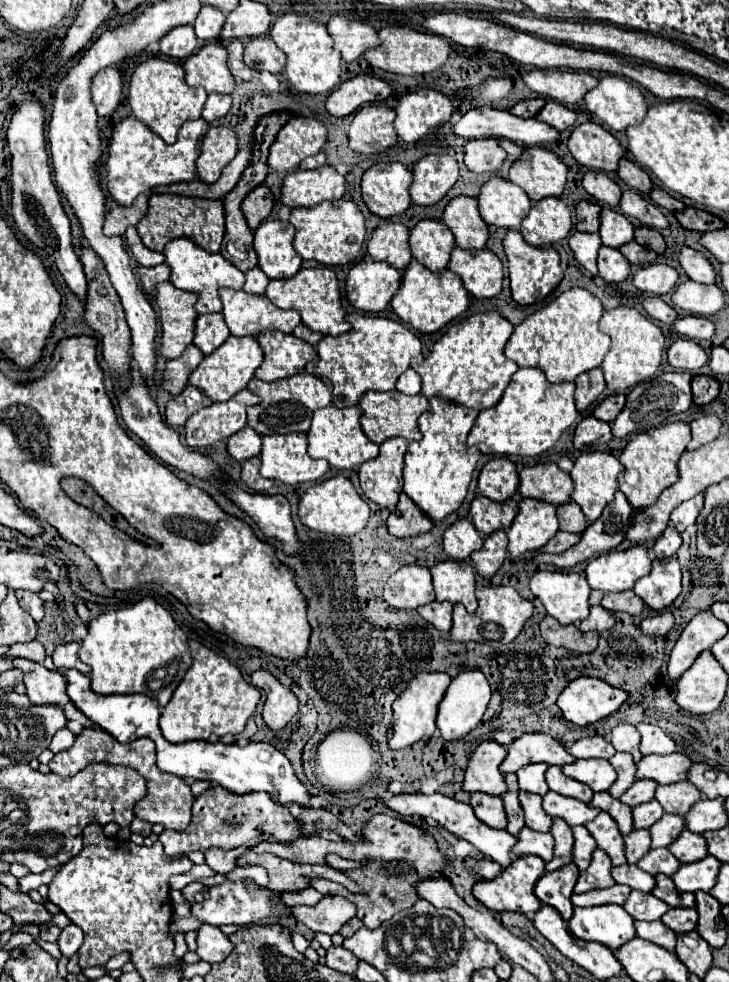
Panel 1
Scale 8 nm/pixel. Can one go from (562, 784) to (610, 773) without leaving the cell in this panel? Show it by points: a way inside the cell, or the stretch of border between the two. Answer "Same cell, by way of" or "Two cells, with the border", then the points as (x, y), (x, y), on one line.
Two cells, with the border (561, 767), (562, 772), (566, 776), (586, 784), (595, 793)

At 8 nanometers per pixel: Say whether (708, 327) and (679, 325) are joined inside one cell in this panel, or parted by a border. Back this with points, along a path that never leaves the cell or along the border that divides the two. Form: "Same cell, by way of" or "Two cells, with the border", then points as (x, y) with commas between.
Same cell, by way of (695, 331)

